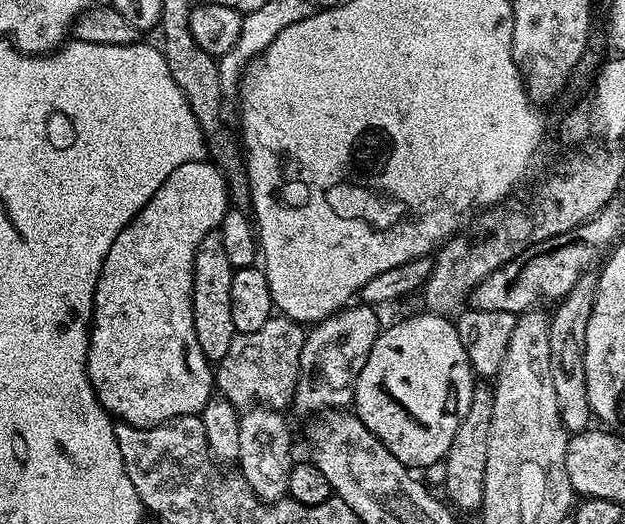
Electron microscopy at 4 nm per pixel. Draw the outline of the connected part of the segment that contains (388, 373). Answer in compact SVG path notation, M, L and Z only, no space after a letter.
M418 313L412 318L403 318L400 322L393 323L388 330L386 327L380 333L379 339L373 344L373 352L369 352L369 360L365 360L365 368L361 368L361 376L355 385L353 399L353 413L361 420L361 424L365 424L365 428L369 428L369 432L373 432L373 436L377 436L377 440L381 440L381 444L385 444L385 448L389 448L389 452L393 452L393 456L397 456L397 460L404 462L408 468L416 468L415 466L424 468L434 461L446 458L449 444L453 444L453 436L457 436L457 424L461 424L465 412L469 412L469 400L473 400L473 392L477 385L477 375L471 369L465 344L461 344L461 336L457 332L455 322L446 314Z

